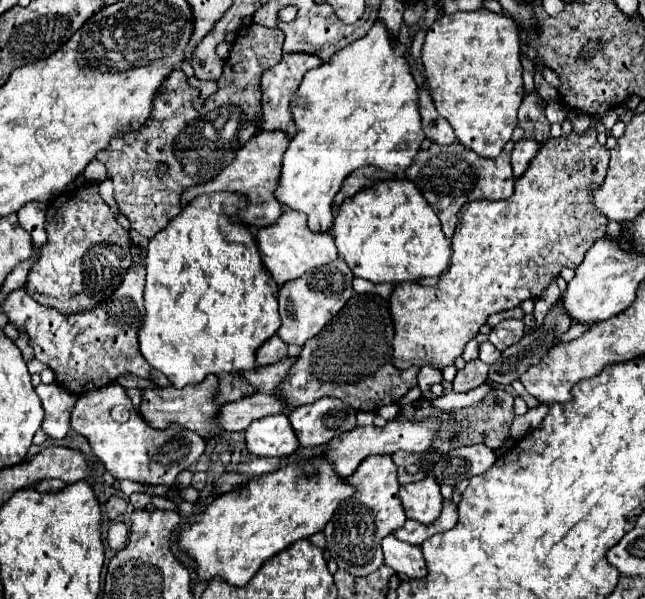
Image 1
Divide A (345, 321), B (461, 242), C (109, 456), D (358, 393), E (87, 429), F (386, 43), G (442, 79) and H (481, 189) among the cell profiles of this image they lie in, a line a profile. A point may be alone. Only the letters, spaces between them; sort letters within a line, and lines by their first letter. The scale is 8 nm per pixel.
A D
B
C E
F
G
H

